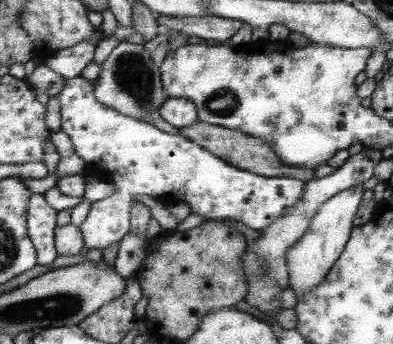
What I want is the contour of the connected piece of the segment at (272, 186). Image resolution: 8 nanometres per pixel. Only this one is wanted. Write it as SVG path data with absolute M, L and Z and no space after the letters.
M84 77L67 78L57 97L61 130L71 138L75 152L87 164L100 168L114 186L110 196L92 203L87 220L80 225L87 249L105 250L130 232L133 196L151 196L165 204L183 202L204 220L235 220L251 230L259 230L291 210L306 188L302 179L267 178L231 166L181 134L167 134L150 123L103 106L95 98L94 84Z

